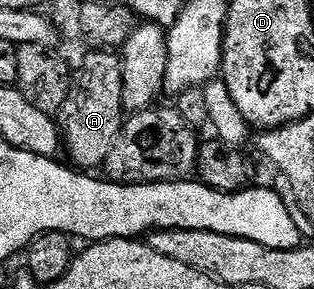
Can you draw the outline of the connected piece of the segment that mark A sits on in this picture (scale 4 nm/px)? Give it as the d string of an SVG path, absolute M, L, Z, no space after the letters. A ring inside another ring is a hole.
M92 50L80 62L80 67L71 71L68 79L68 95L66 96L66 104L62 104L58 115L58 129L62 135L62 150L66 155L68 153L67 161L71 163L75 169L81 172L96 172L101 169L106 160L106 156L110 156L110 148L114 148L114 140L118 140L118 132L124 127L126 121L126 111L122 104L122 64L120 63L121 55L116 52L109 52L107 50Z

